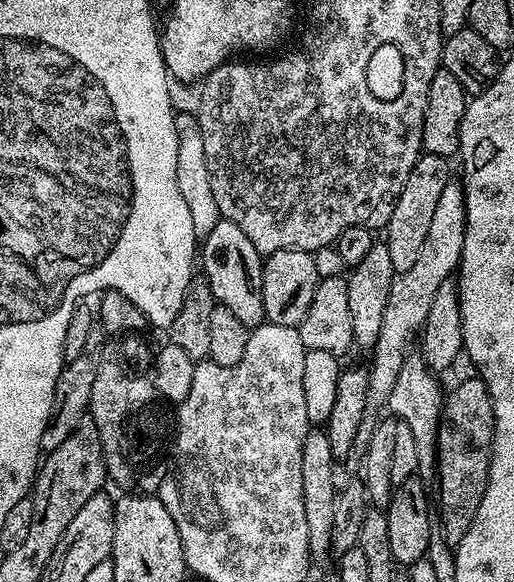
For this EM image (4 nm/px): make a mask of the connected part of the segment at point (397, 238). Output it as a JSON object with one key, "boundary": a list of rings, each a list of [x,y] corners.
{"boundary":[[[422,152],[415,167],[411,167],[411,175],[407,175],[407,183],[403,183],[403,191],[399,191],[395,211],[391,211],[391,219],[383,226],[383,240],[391,255],[391,267],[395,267],[397,274],[407,272],[419,256],[431,227],[431,215],[439,204],[439,195],[451,179],[449,164],[446,158]]]}

